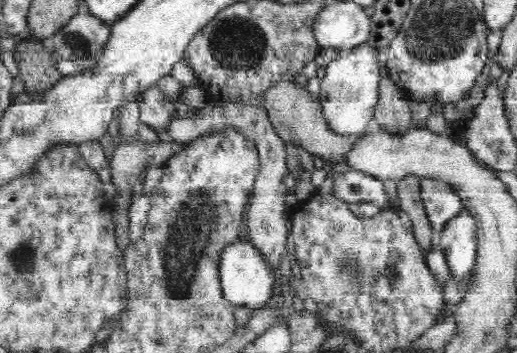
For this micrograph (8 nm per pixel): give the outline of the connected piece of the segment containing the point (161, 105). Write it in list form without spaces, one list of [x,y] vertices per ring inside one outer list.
[[[157,84],[144,90],[141,100],[138,102],[137,118],[156,132],[162,133],[167,128],[167,123],[175,120],[173,119],[175,101],[165,95]]]

